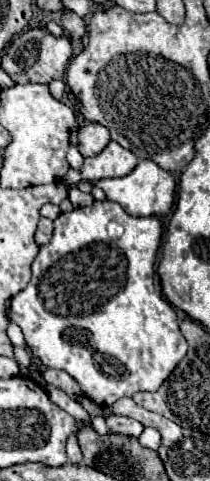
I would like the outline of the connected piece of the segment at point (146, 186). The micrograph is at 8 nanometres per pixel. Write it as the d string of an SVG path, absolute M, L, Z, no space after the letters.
M141 159L129 175L115 179L101 179L97 181L97 185L105 191L109 201L119 203L129 215L149 217L149 215L167 215L171 211L177 183L169 171L157 167L157 163L153 163L151 159Z

